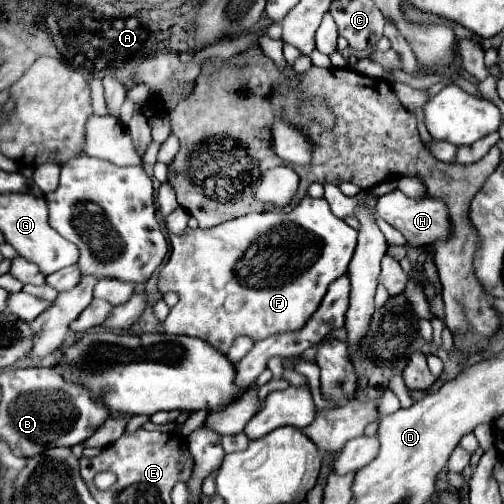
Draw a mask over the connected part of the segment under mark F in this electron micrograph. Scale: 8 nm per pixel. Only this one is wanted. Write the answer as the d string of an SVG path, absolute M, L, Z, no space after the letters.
M305 196L291 212L247 214L207 230L185 230L183 234L169 232L169 242L171 256L159 272L157 288L161 294L175 292L179 302L163 322L163 332L201 338L227 354L237 336L263 340L273 334L301 328L317 310L317 304L321 304L329 284L347 274L357 246L357 230L337 218L325 198Z

